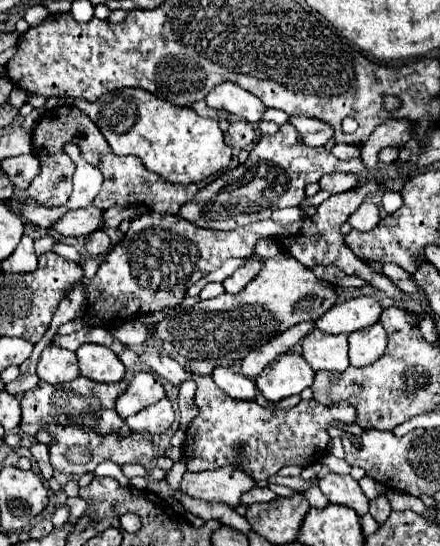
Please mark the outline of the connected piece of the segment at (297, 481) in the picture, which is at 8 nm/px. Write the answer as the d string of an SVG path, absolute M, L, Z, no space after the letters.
M273 475L271 479L269 479L269 483L279 483L279 485L287 485L287 487L291 487L291 489L295 489L295 491L305 491L307 487L311 487L311 483L313 481L303 481L301 477L281 477L281 475Z

